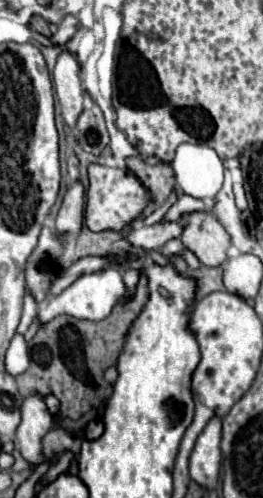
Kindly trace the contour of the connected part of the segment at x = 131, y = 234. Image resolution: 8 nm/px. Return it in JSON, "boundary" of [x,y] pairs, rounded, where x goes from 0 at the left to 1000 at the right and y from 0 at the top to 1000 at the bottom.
{"boundary":[[[593,448],[570,456],[502,456],[494,464],[464,468],[464,476],[502,492],[502,496],[540,496],[555,504],[570,500],[616,500],[639,480],[684,476],[684,448]]]}

